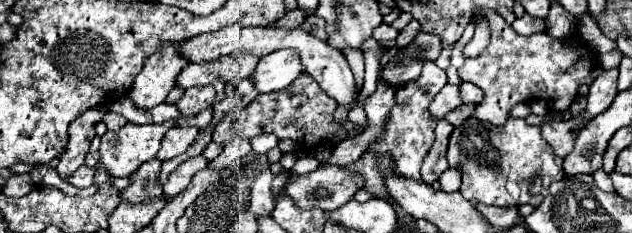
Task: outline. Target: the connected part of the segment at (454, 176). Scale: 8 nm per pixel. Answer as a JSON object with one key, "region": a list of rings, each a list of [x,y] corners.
{"region":[[[447,168],[447,170],[441,174],[439,184],[441,184],[441,190],[443,190],[443,192],[455,192],[455,190],[459,190],[459,186],[461,186],[461,174],[457,172],[457,168]]]}

